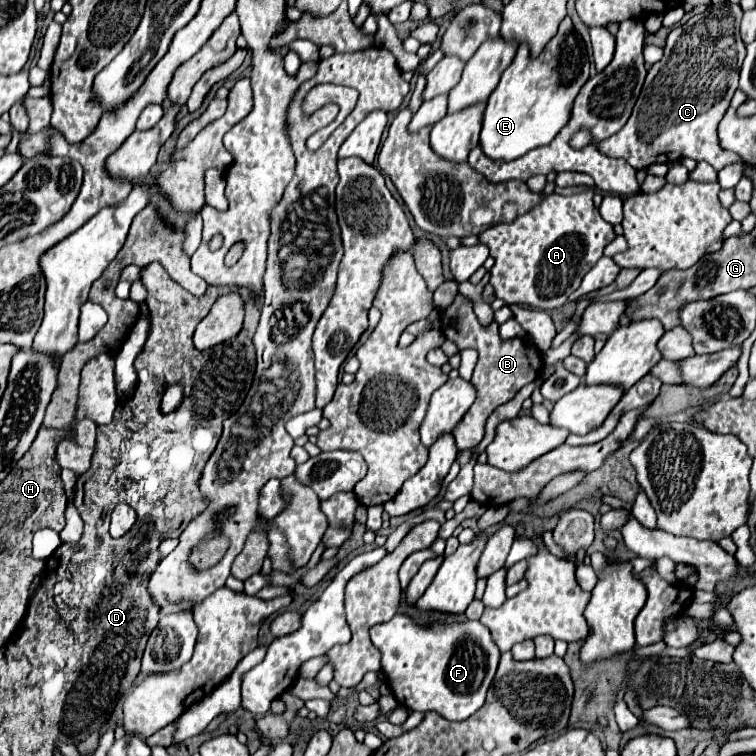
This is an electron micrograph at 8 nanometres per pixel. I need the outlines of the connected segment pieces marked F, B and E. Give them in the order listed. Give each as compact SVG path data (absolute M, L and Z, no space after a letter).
M396 613L390 621L374 625L370 637L382 653L386 685L400 705L412 711L436 711L448 721L464 721L484 705L500 661L500 649L480 621L420 625L410 615Z
M462 293L456 295L450 307L440 311L440 323L442 323L442 333L446 339L454 341L458 349L472 347L478 351L478 363L472 373L472 383L478 389L478 397L464 415L464 421L454 431L456 445L458 449L468 449L474 447L482 441L484 437L484 423L488 415L502 403L510 401L524 385L532 383L538 377L538 371L542 367L542 355L534 345L528 345L524 339L512 339L512 341L500 341L498 333L498 323L492 321L490 325L482 325L478 317L474 315L474 303L464 297Z
M570 17L560 23L558 33L538 57L530 57L528 47L520 45L514 61L502 73L498 87L490 95L484 111L480 147L492 161L514 161L534 147L548 145L568 123L574 99L588 81L588 53Z

